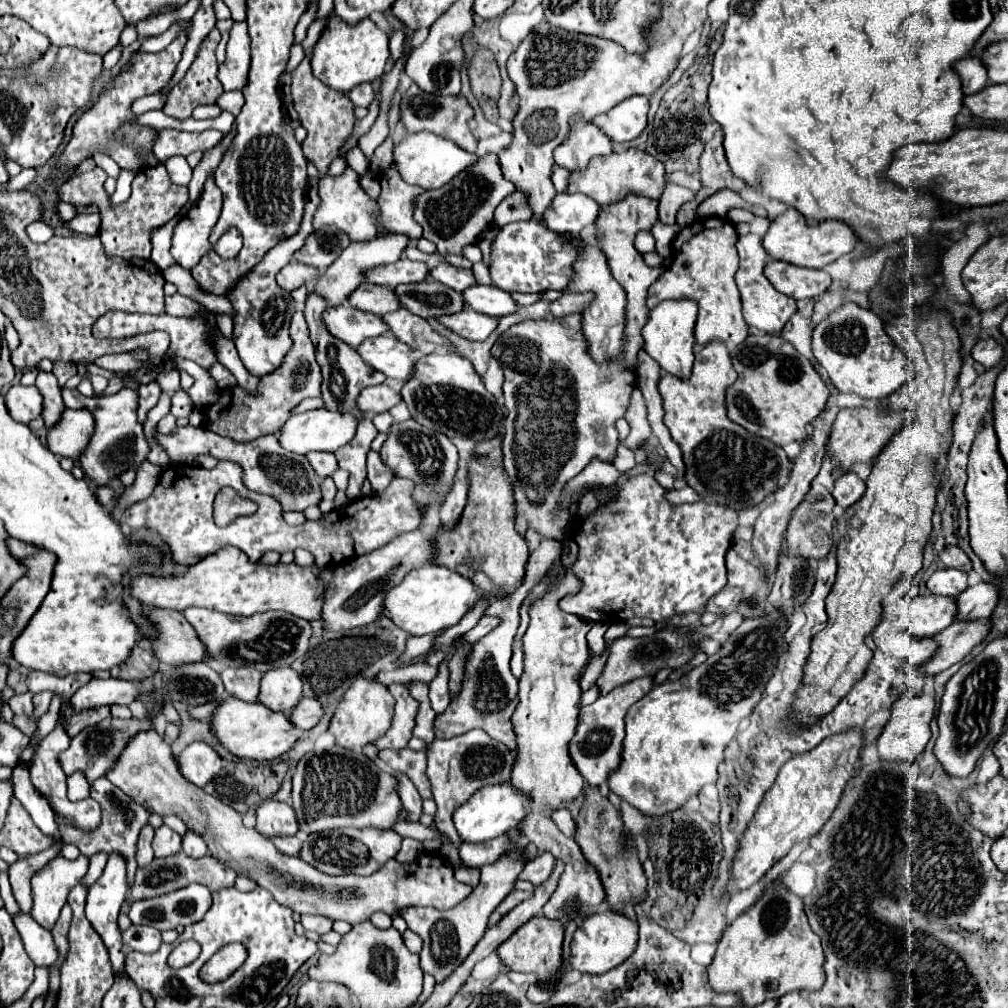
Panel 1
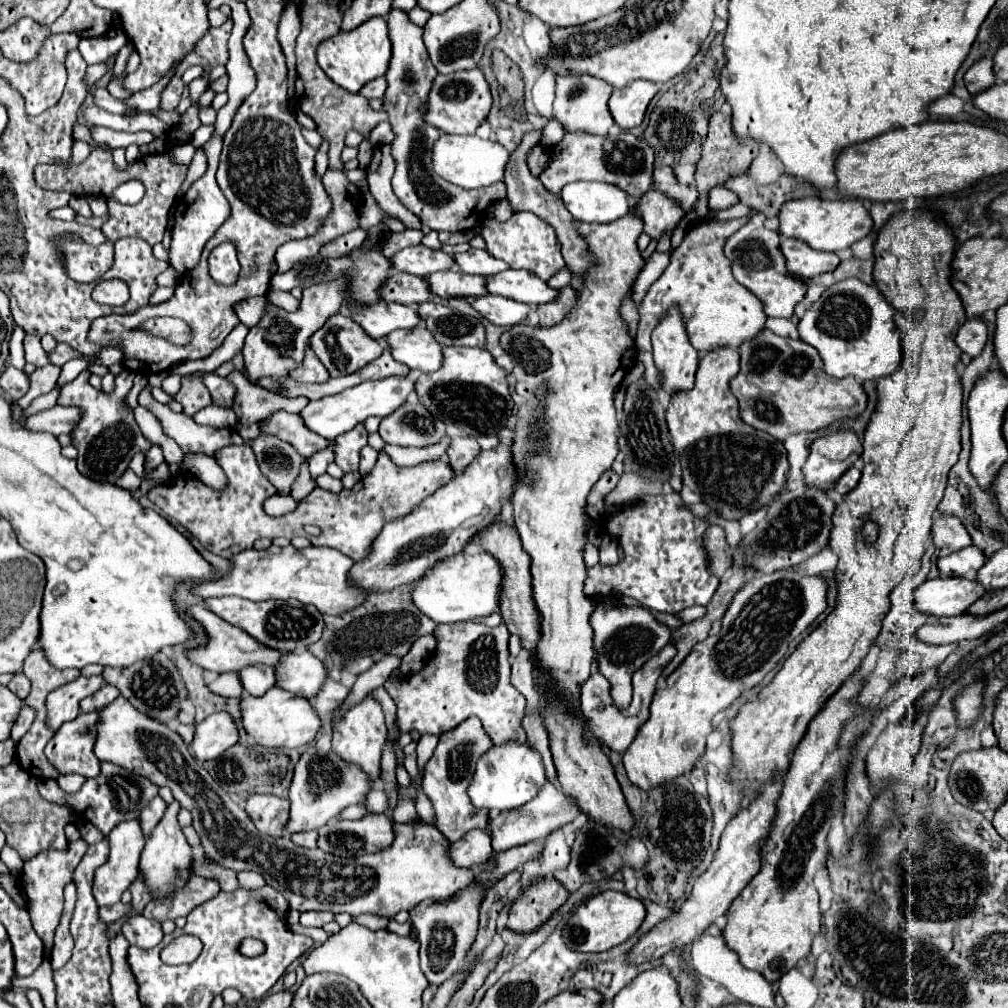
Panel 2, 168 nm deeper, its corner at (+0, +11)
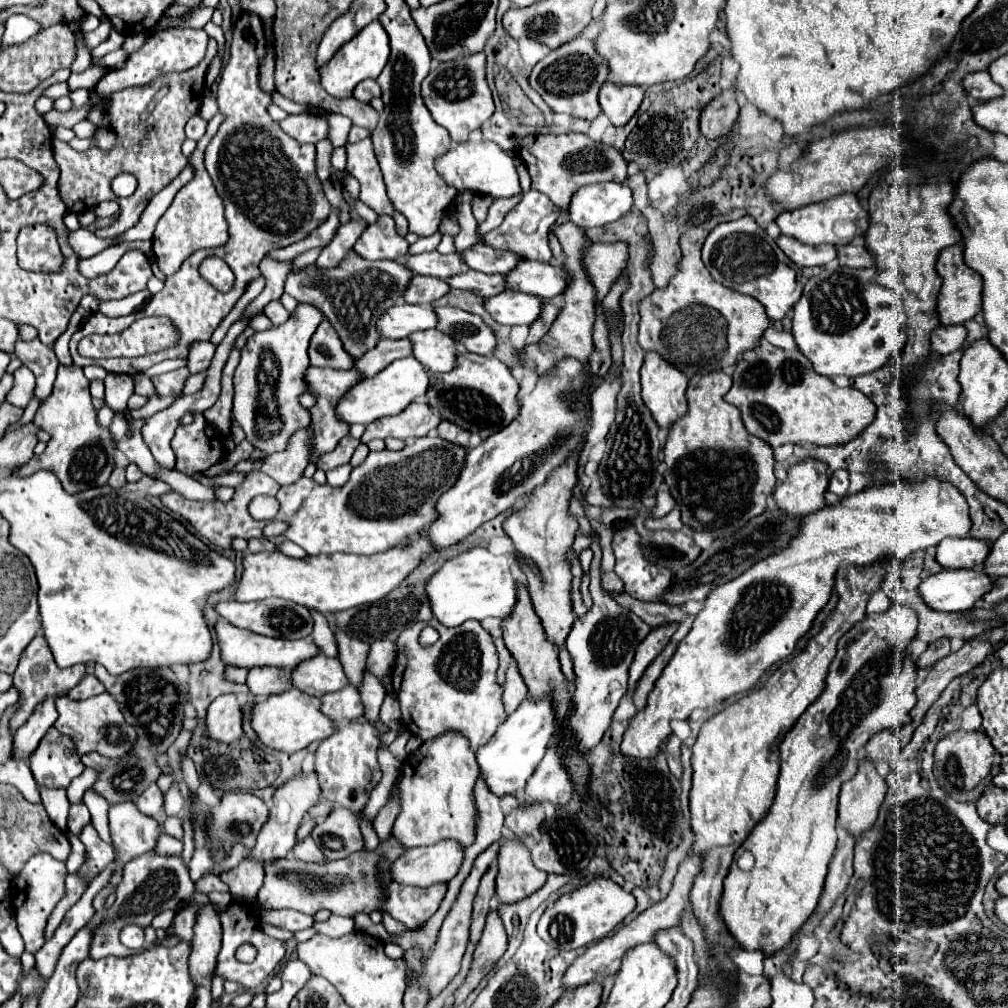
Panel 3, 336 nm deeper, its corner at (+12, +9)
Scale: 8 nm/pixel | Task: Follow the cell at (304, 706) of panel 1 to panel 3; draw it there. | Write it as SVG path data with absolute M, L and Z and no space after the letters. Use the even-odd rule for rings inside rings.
M344 686L332 694L320 698L320 712L338 724L352 722L362 716L364 706L360 702L360 692L354 686Z

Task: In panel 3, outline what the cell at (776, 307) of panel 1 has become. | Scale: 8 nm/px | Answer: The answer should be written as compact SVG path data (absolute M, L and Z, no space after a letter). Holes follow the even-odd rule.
M752 216L716 226L704 242L702 260L714 280L756 298L766 308L770 320L782 320L802 294L800 268L792 268L786 254L776 246L776 240L770 238Z

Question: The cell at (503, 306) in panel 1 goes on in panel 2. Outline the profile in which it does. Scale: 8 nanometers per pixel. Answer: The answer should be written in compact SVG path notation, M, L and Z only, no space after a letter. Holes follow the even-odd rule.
M506 270L496 276L488 276L486 286L490 294L500 294L532 306L552 302L558 296L558 290L550 288L546 280L540 280L534 272L524 270Z

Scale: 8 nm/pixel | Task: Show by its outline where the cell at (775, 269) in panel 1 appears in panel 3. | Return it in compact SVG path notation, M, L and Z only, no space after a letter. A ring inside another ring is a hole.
M780 236L776 240L780 250L798 266L798 268L812 268L812 266L824 266L832 258L836 258L834 246L804 246L802 242L796 242L796 238Z

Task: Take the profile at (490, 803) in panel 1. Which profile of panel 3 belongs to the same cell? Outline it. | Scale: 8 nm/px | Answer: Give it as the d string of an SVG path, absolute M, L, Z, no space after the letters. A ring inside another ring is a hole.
M530 696L520 704L520 708L498 726L496 734L476 750L476 762L480 768L480 778L486 782L488 790L498 798L514 796L524 790L528 778L534 774L538 762L544 758L550 738L554 734L554 710L548 700L534 702Z

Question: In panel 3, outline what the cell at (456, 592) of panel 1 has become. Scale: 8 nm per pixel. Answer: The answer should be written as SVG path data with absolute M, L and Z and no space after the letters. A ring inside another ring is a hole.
M472 548L448 560L426 582L426 596L432 616L442 626L460 626L466 620L484 620L488 616L506 618L516 604L516 580L510 572L510 566L518 560L520 558L516 554L494 556L484 548Z

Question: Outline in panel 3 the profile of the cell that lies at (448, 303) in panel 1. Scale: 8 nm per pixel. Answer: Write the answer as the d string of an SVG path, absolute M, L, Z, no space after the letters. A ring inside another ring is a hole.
M468 270L464 274L456 274L452 278L446 278L444 282L450 288L470 290L482 298L490 298L490 296L504 292L504 276L500 276L500 274L480 274L476 270Z

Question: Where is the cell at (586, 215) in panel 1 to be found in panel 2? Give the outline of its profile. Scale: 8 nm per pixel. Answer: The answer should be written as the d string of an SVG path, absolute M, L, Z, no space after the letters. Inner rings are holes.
M572 182L562 190L562 202L578 222L608 224L628 214L628 194L614 184Z

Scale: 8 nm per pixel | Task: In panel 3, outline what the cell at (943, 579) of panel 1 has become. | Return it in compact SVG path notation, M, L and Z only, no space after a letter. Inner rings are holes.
M946 538L936 548L936 562L946 570L980 570L988 556L988 544L976 538Z

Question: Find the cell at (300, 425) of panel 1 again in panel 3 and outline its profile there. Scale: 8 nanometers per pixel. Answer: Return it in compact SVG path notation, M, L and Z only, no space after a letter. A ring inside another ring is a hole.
M412 356L404 360L392 362L388 368L384 368L374 378L362 380L354 384L336 404L336 418L346 424L370 424L378 418L392 416L402 412L416 396L424 396L424 390L428 388L428 372L420 362L414 362Z

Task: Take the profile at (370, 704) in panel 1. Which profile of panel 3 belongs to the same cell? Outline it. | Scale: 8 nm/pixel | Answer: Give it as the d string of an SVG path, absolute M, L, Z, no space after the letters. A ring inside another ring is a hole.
M348 722L344 726L338 726L334 734L322 740L316 750L316 772L322 786L322 796L358 814L370 800L370 792L376 788L382 776L376 752L378 736L370 724Z

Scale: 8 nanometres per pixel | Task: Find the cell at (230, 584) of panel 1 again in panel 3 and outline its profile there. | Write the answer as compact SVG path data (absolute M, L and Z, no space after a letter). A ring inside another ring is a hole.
M422 536L410 548L390 548L374 556L352 556L352 554L316 554L304 558L288 558L280 552L258 552L244 554L242 558L242 578L236 586L236 602L264 600L270 596L284 598L306 606L308 610L318 610L320 614L336 614L360 604L376 602L394 590L410 570L414 570L422 558L432 552L432 544Z

